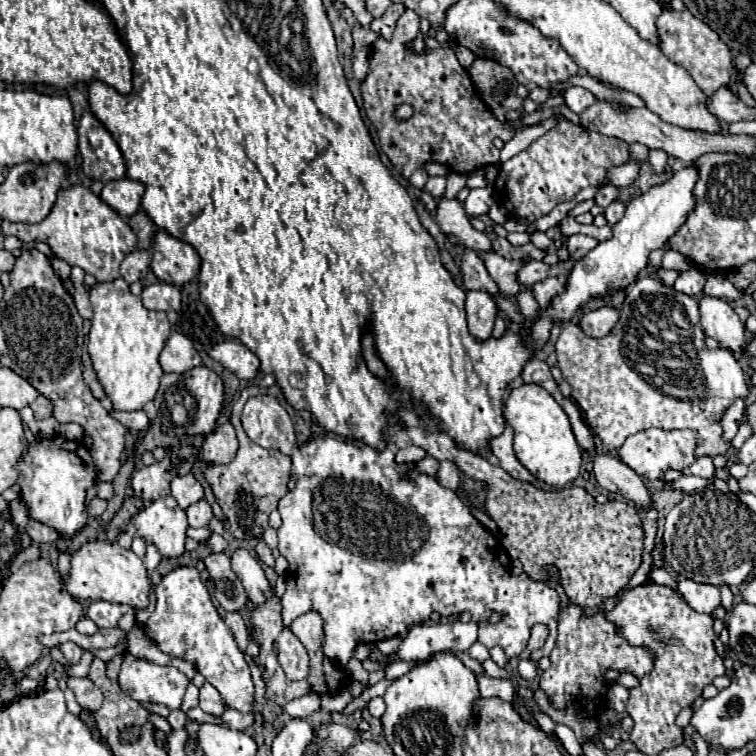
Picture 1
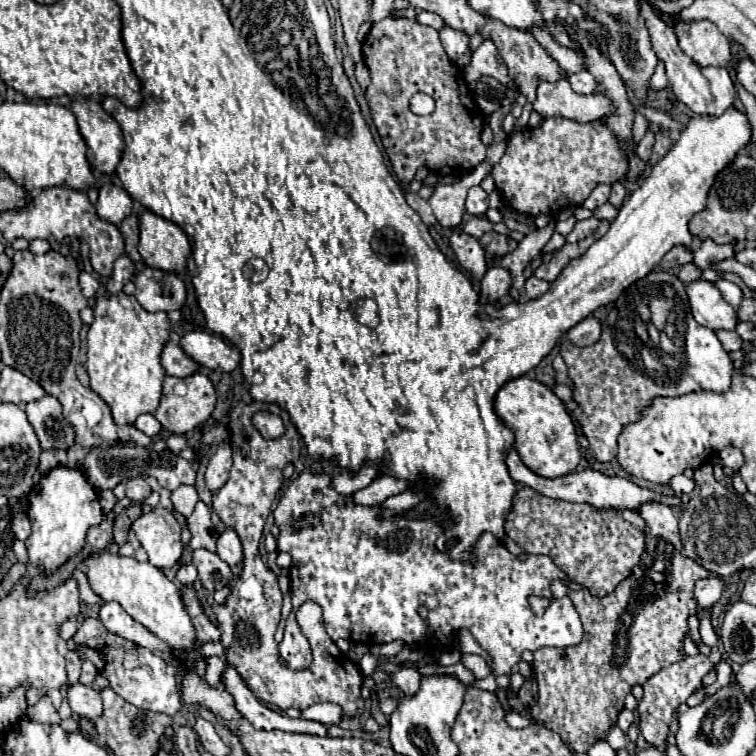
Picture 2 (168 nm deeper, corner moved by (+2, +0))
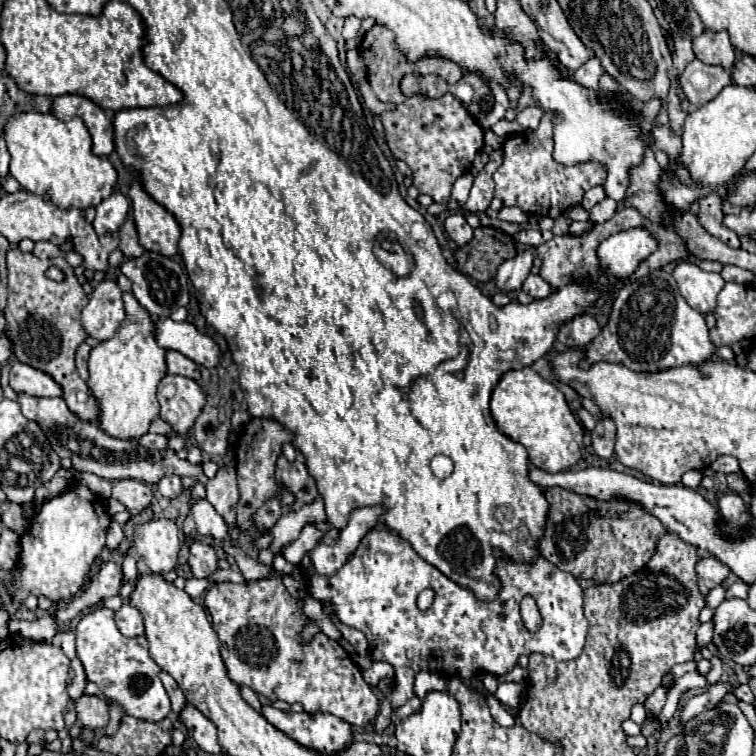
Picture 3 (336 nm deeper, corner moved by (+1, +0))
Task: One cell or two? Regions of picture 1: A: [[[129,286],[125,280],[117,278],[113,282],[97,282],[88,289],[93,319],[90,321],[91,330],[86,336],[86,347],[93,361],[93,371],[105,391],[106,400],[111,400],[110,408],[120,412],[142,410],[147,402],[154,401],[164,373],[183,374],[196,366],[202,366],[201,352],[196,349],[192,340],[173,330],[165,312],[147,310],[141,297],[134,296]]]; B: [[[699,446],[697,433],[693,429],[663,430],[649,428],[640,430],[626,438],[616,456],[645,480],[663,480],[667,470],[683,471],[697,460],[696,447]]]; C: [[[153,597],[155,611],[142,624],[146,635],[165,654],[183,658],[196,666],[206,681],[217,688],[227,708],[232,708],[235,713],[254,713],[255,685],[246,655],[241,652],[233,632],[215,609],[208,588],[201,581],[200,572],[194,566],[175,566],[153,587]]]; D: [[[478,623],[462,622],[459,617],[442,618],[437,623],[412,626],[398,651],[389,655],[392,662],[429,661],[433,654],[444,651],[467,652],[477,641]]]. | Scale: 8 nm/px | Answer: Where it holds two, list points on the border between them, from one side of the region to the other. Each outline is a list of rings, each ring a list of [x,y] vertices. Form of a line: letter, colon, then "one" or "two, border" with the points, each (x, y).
A: two, border (173, 330), (164, 342), (158, 356), (163, 373)
B: one
C: one
D: one

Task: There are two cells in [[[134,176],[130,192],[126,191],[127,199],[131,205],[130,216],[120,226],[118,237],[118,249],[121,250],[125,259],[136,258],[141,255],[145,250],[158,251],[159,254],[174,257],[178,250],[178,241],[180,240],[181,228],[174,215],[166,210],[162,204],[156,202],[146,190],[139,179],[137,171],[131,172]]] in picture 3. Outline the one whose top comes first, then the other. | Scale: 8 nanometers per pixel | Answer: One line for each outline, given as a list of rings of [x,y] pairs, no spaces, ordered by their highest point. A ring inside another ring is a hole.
[[[133,171],[131,175],[134,176],[132,186],[130,192],[125,193],[131,205],[130,217],[136,226],[141,246],[145,250],[174,257],[179,253],[180,224],[170,211],[144,190],[139,173]]]
[[[129,216],[120,226],[118,249],[121,250],[125,259],[136,258],[145,252],[138,239],[138,233],[133,219]]]

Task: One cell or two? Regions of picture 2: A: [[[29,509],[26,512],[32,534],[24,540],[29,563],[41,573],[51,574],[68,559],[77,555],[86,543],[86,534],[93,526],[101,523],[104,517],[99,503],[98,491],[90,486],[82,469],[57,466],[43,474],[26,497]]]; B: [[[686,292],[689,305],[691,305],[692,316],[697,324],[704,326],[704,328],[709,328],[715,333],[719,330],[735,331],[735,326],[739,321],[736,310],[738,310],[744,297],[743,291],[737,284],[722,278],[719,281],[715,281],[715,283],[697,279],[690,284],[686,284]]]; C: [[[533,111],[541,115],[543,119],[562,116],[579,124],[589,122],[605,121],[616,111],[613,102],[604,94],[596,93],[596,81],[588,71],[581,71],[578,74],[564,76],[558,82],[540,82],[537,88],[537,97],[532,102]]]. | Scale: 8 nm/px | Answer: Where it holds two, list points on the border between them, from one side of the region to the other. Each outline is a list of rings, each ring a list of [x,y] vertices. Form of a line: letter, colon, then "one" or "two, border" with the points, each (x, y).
A: one
B: two, border (714, 283), (718, 292), (735, 310)
C: two, border (567, 76), (568, 84), (577, 93), (595, 93)

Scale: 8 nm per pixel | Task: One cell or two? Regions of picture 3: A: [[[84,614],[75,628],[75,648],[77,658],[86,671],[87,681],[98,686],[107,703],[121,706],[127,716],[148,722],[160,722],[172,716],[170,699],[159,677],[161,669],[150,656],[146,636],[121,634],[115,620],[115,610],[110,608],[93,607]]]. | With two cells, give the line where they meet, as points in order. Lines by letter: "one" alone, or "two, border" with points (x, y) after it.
A: one

